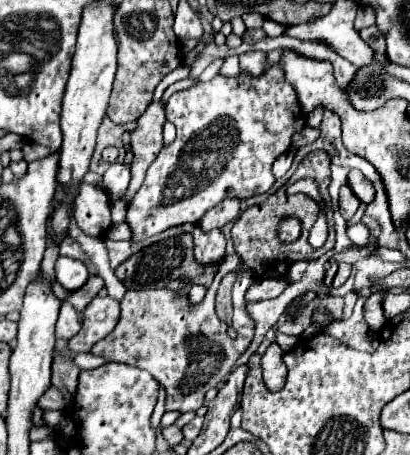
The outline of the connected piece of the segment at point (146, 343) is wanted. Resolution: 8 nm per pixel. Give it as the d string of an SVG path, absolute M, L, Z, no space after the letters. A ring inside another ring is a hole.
M225 255L223 265L219 267L213 285L207 291L207 297L201 303L191 303L189 297L181 297L177 291L171 289L141 289L141 291L127 291L123 301L121 301L121 319L117 327L95 347L91 349L93 355L99 355L107 361L119 361L119 363L131 363L141 369L147 369L167 391L167 401L165 401L165 411L195 411L203 405L205 393L211 387L217 387L235 367L235 361L239 355L249 347L253 339L253 321L245 311L245 291L249 285L255 281L255 275L243 267L243 259L237 255ZM225 275L235 275L235 285L233 285L233 319L229 323L221 321L215 311L215 293L219 283L223 281Z

